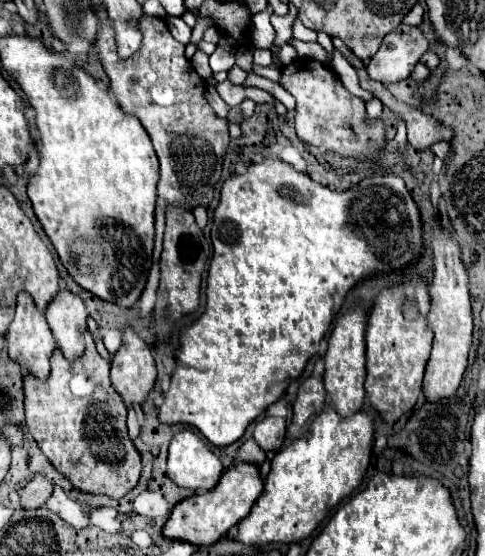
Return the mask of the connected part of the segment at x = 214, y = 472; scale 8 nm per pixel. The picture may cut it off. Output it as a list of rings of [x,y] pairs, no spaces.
[[[191,430],[175,434],[169,446],[167,476],[183,488],[211,490],[223,474],[219,458]]]

